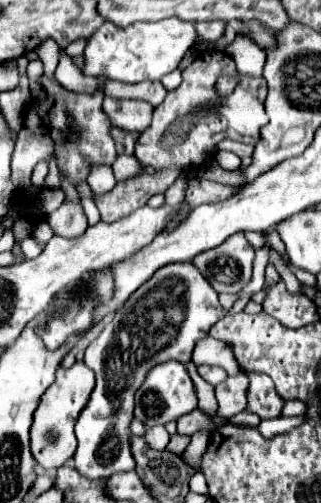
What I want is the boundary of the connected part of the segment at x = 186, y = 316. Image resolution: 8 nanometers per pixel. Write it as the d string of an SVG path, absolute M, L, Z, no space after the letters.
M191 262L157 270L117 310L113 320L85 350L85 364L97 374L97 386L75 424L79 446L73 456L73 466L83 478L107 480L117 472L135 468L133 456L129 454L127 426L133 418L133 394L137 386L141 386L149 368L161 362L177 360L187 364L197 340L209 336L209 328L223 316L225 310L219 304L217 292Z

